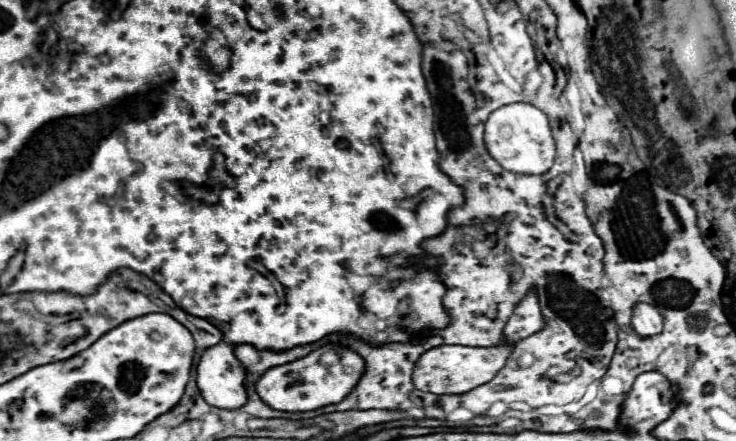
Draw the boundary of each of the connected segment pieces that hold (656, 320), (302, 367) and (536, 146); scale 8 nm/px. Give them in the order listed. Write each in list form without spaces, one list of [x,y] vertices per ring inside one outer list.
[[[636,304],[632,316],[632,328],[644,338],[654,336],[662,330],[662,314],[652,304]]]
[[[328,345],[314,350],[302,360],[276,366],[264,372],[256,382],[256,394],[264,404],[268,404],[274,410],[282,412],[318,410],[322,406],[338,404],[340,400],[344,400],[350,394],[350,388],[358,384],[358,376],[362,376],[362,358],[356,352],[350,352],[344,347]]]
[[[508,104],[490,114],[486,122],[484,142],[490,156],[506,170],[516,174],[540,176],[546,174],[554,164],[554,138],[548,126],[548,118],[542,110],[532,104]]]

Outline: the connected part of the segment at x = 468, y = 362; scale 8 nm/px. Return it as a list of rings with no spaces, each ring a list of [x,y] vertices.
[[[438,346],[424,352],[414,368],[414,386],[432,394],[466,394],[490,382],[506,364],[510,348],[474,348],[474,346]]]

